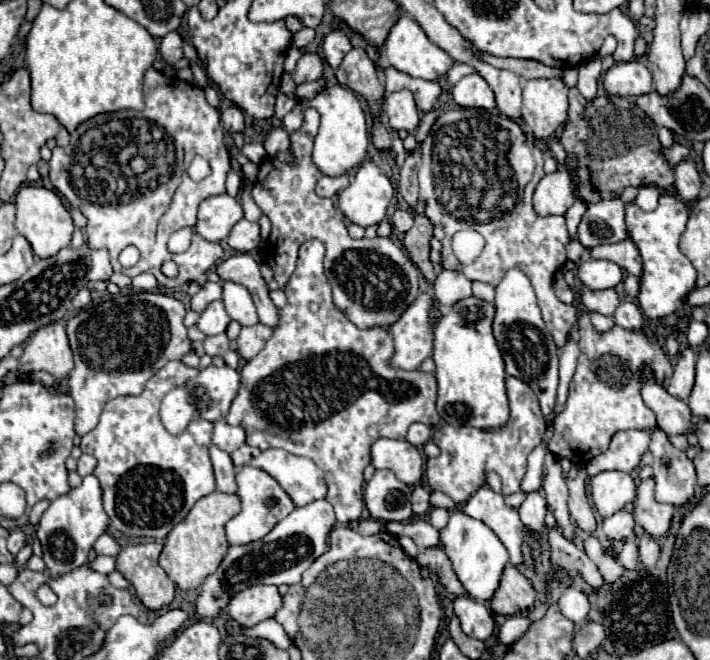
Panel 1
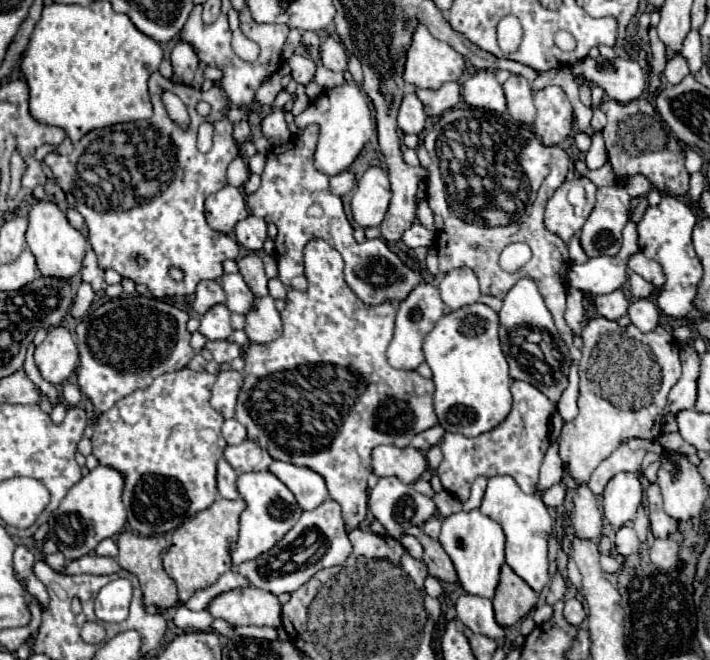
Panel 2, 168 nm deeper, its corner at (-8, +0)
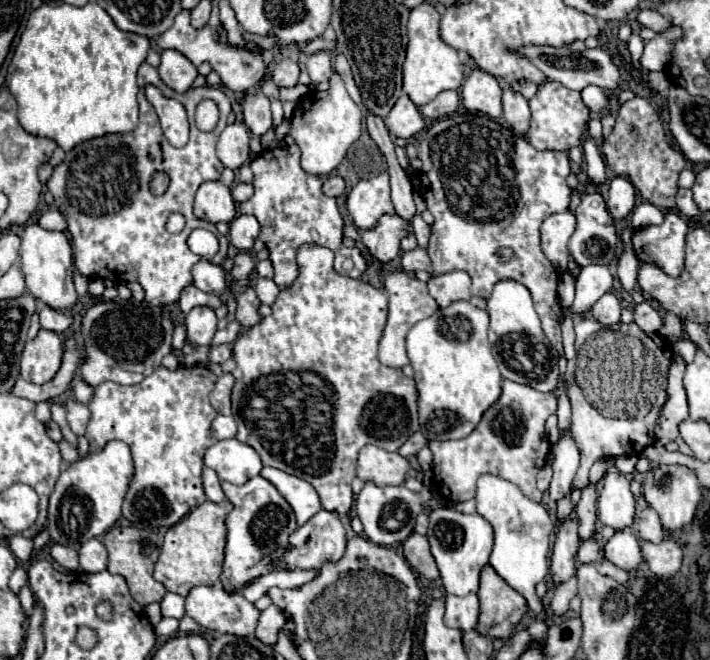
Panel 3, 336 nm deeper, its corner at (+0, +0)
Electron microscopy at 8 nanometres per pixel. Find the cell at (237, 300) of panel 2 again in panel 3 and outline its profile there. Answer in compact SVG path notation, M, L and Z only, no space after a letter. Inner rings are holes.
M200 261L194 265L192 275L194 275L194 285L206 293L222 297L228 291L226 273L220 265L212 265L210 261Z

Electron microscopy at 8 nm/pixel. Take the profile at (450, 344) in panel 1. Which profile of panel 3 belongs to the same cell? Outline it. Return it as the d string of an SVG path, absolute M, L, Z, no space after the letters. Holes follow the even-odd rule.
M456 301L452 303L450 307L446 309L438 309L432 317L428 319L422 319L418 321L410 331L408 331L408 337L406 337L406 347L408 347L408 357L410 357L410 365L414 367L414 381L416 381L416 387L418 387L418 411L420 411L420 427L422 427L422 433L426 435L428 441L436 439L436 441L446 441L446 439L462 439L466 435L470 435L474 431L474 427L480 423L482 415L486 413L486 409L490 409L490 405L494 405L498 401L498 397L502 395L502 375L498 373L498 363L494 361L494 355L492 355L492 349L490 349L490 341L486 337L488 333L488 313L470 305L468 301Z

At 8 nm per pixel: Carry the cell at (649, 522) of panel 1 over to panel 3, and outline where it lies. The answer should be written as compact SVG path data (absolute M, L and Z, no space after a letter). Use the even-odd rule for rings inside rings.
M650 507L642 509L642 513L636 521L636 527L638 527L638 535L650 543L660 543L664 539L664 527L660 523L660 517Z

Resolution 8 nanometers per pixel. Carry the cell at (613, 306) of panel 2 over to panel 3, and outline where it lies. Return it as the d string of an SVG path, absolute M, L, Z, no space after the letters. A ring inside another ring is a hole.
M612 293L602 295L590 309L592 317L602 325L616 325L620 321L620 311L622 311L622 305Z

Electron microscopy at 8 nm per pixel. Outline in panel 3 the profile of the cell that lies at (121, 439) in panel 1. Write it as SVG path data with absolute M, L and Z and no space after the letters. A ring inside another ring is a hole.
M158 367L152 375L148 375L138 385L118 385L114 381L104 381L94 389L94 399L88 409L92 413L86 439L92 451L104 449L108 441L124 441L134 459L134 475L128 485L128 493L122 503L122 515L138 527L172 527L178 523L192 507L204 503L206 493L202 489L202 469L204 469L204 453L214 439L210 435L210 425L218 415L210 405L210 391L216 385L216 375L204 367L180 367L176 371L168 371L166 367Z

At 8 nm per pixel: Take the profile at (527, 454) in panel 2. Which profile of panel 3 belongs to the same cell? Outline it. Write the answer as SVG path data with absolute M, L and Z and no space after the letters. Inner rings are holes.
M504 381L500 399L484 413L478 427L458 441L430 441L428 447L434 453L432 471L434 487L452 503L474 497L476 479L484 473L502 477L520 487L520 491L532 501L540 503L542 493L536 489L536 473L544 467L550 453L550 441L544 429L546 419L556 413L556 395L540 393L528 385Z

